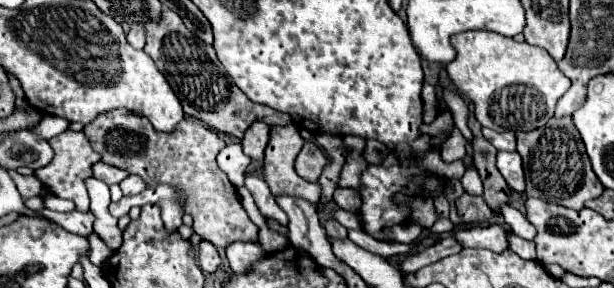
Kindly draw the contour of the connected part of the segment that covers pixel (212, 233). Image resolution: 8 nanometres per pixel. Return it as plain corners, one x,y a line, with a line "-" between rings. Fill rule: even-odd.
111,110
97,116
83,128
83,132
91,142
91,148
101,154
101,162
141,176
147,186
167,184
185,194
183,210
193,216
193,230
203,240
209,240
217,248
227,248
237,240
259,242
259,228
249,220
235,186
215,162
225,140
211,128
185,118
173,134
165,134
155,130
147,118
129,110

